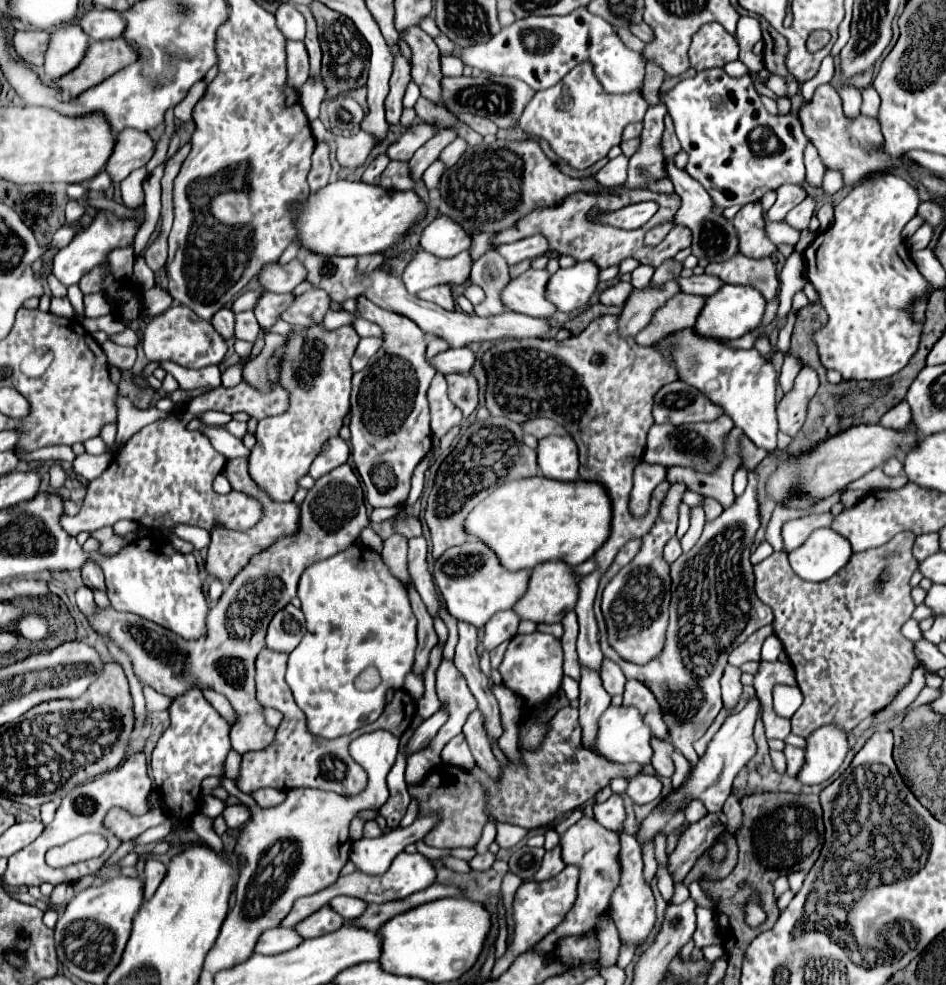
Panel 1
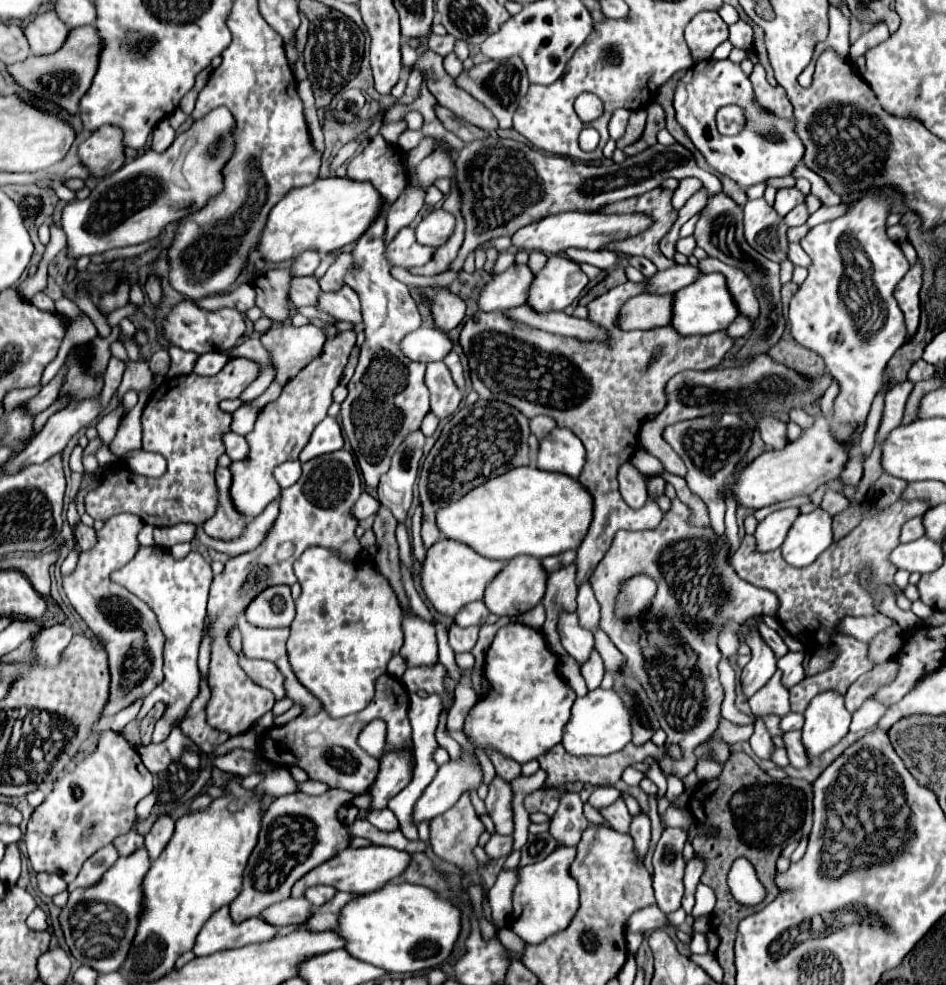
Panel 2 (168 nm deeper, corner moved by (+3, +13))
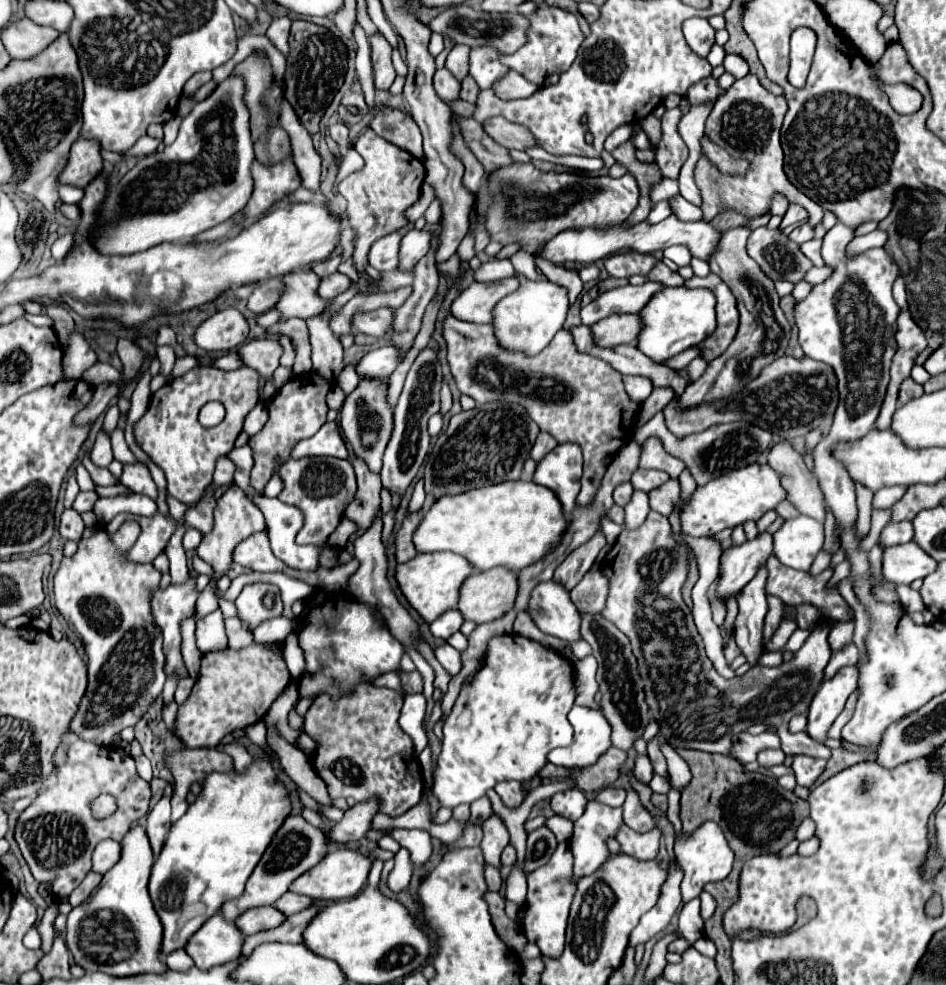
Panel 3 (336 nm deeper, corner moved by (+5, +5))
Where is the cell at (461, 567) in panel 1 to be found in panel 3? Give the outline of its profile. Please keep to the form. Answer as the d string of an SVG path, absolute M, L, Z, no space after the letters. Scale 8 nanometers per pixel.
M430 552L416 554L412 560L396 566L396 582L408 604L430 624L446 610L456 608L458 590L462 582L472 574L472 566L458 554L452 552Z

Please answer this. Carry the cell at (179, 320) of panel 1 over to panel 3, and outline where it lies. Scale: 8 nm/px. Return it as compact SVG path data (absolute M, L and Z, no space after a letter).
M236 308L216 312L202 322L194 334L198 348L206 352L228 352L248 338L248 322Z

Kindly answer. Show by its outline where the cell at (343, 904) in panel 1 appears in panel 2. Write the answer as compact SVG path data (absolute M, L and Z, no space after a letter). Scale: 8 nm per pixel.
M312 886L304 894L314 906L322 906L324 902L330 902L330 898L336 896L336 890L332 886Z

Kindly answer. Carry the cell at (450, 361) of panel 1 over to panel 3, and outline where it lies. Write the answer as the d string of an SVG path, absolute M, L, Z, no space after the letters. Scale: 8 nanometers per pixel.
M384 344L376 350L366 352L358 360L356 372L358 372L360 378L386 378L396 370L398 364L400 364L398 350L390 344Z

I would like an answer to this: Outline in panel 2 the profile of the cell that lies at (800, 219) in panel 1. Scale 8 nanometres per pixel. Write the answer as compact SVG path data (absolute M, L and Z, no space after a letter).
M798 204L796 208L792 208L790 210L790 214L788 216L784 216L784 222L788 224L788 226L800 226L800 224L804 224L806 220L808 220L808 208L806 208L806 204Z

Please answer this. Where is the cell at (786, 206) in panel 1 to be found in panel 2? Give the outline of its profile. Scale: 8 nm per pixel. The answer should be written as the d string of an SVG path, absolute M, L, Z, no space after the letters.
M792 186L792 188L778 188L776 200L774 200L774 210L778 212L778 216L786 216L800 202L804 202L804 194L796 186Z

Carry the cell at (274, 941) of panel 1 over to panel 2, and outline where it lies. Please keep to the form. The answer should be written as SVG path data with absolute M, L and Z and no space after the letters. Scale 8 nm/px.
M222 906L218 912L210 916L210 920L204 924L196 938L194 954L196 956L208 956L218 950L228 948L242 948L246 944L272 940L276 936L278 928L264 922L262 918L248 918L242 924L234 924L230 918L230 906Z

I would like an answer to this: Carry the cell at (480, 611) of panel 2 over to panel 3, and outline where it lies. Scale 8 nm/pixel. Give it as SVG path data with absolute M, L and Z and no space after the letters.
M448 610L442 616L438 616L438 620L434 624L430 624L430 632L432 632L432 636L446 640L454 632L460 630L462 622L464 622L464 618L462 618L462 614L458 610Z

